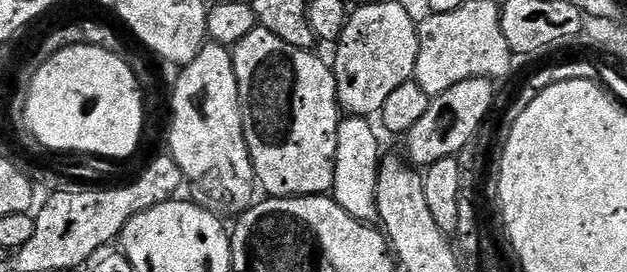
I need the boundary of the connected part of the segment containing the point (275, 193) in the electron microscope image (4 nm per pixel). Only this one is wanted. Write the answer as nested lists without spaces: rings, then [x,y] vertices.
[[[256,27],[248,38],[233,45],[236,82],[242,95],[242,125],[252,158],[257,183],[267,197],[321,196],[334,187],[336,170],[336,134],[340,105],[334,69],[309,48],[288,46],[267,28]]]

